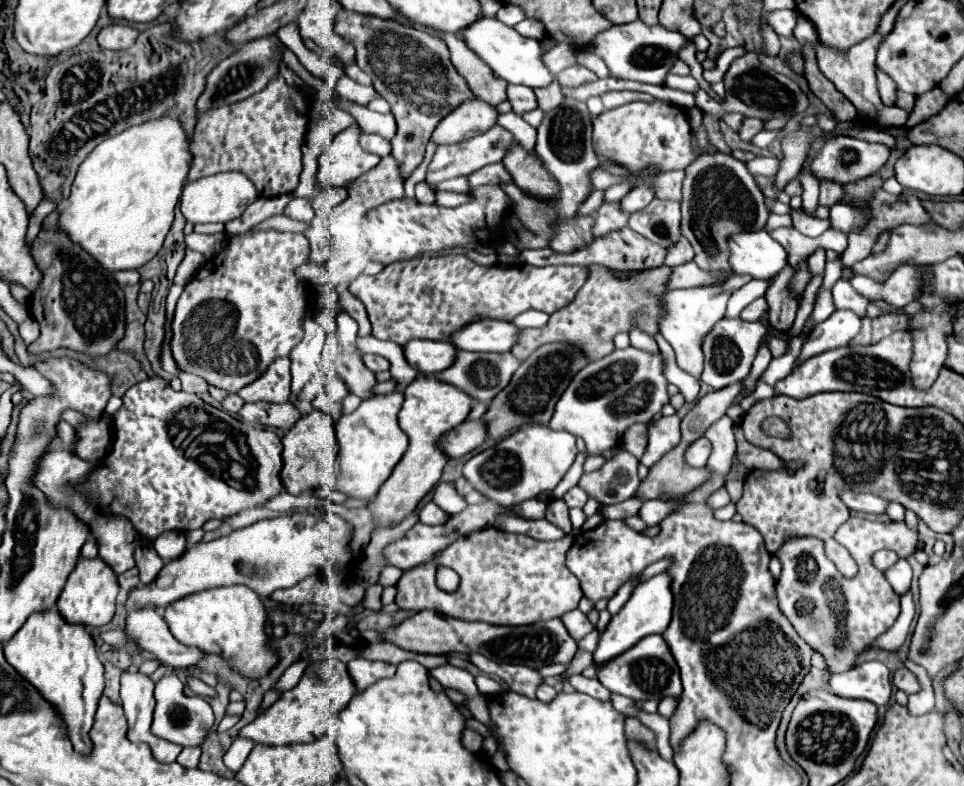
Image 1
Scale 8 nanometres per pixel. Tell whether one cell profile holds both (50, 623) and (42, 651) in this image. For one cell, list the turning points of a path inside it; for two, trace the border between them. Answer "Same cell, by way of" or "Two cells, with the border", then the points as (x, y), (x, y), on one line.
Same cell, by way of (54, 640)

